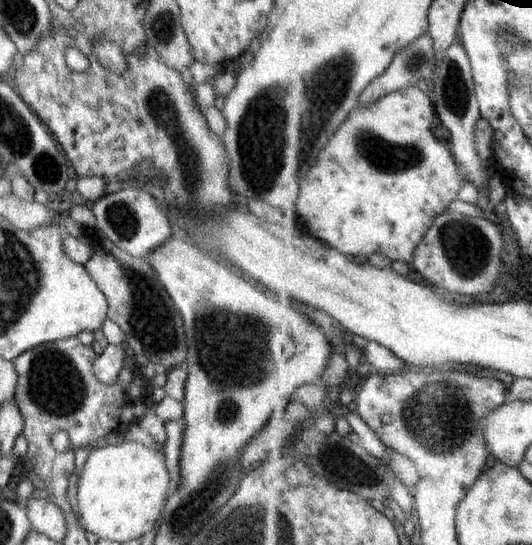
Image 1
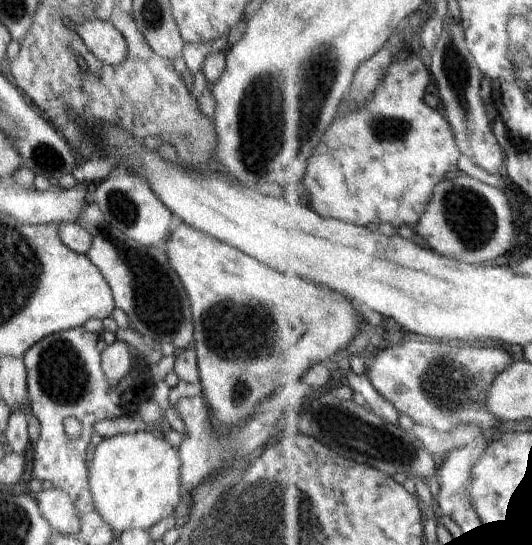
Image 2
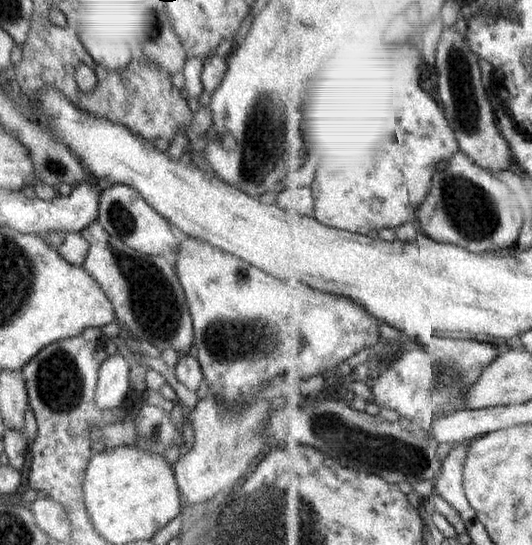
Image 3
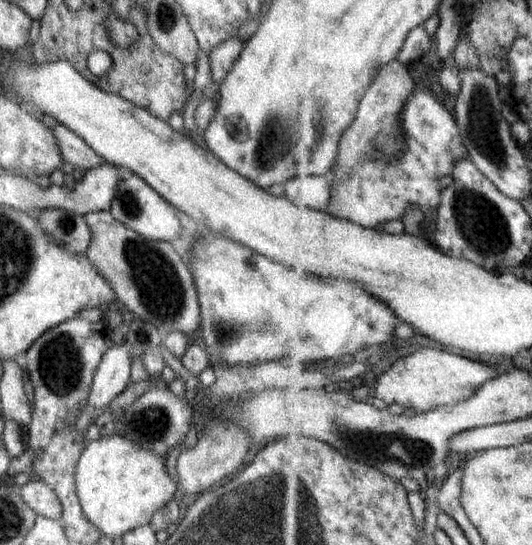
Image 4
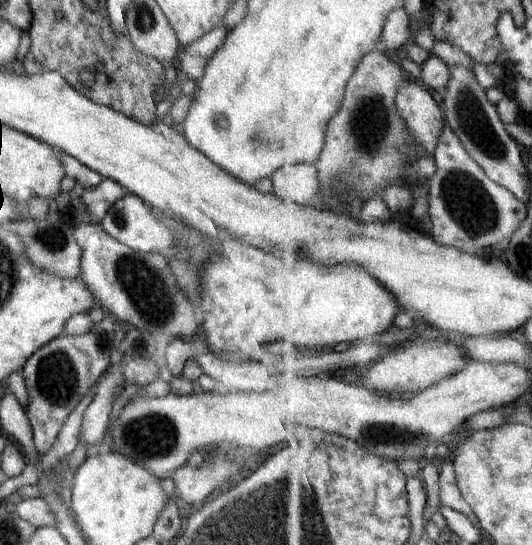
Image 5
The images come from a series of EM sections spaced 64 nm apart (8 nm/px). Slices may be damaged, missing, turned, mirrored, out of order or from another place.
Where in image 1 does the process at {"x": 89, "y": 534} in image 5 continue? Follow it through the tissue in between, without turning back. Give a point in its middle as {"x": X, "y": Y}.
{"x": 122, "y": 492}

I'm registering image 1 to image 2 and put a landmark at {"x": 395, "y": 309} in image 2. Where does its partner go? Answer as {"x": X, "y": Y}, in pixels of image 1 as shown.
{"x": 386, "y": 337}

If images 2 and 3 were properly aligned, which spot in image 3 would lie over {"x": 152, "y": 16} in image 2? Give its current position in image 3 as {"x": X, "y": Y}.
{"x": 153, "y": 25}

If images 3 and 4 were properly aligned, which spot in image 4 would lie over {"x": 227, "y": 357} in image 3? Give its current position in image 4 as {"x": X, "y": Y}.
{"x": 231, "y": 347}

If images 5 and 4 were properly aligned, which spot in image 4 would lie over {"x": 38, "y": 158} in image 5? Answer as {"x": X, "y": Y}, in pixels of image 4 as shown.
{"x": 47, "y": 142}

